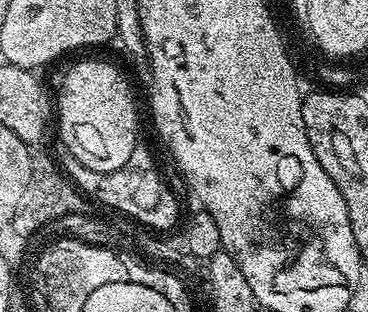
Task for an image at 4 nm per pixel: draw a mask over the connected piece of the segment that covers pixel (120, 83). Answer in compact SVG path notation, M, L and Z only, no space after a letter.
M76 62L68 70L68 75L64 78L64 83L60 86L60 102L58 98L58 118L60 114L60 138L63 149L69 150L78 160L82 160L82 164L86 164L86 168L94 168L94 172L114 172L118 168L122 168L122 164L126 164L126 160L130 160L130 152L134 152L134 148L138 144L136 138L136 102L132 99L132 90L128 87L128 82L124 79L124 74L116 66L111 66L108 62Z

